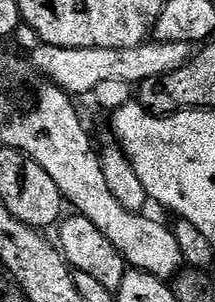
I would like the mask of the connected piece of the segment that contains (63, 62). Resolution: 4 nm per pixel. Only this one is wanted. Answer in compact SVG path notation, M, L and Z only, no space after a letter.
M151 40L138 44L137 47L119 48L81 48L59 47L40 43L31 54L32 64L43 76L71 96L94 93L99 82L120 80L137 86L149 78L161 77L179 70L191 60L195 53L192 43L180 44L178 40Z

